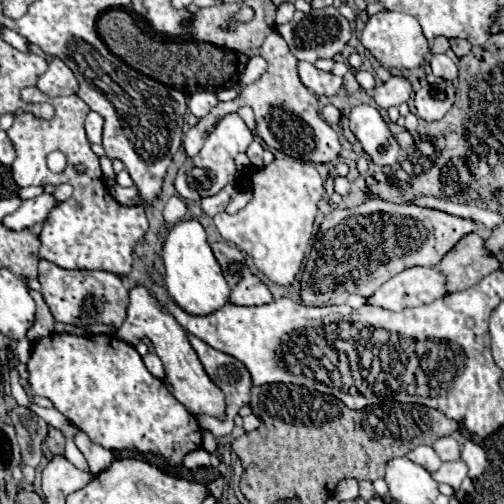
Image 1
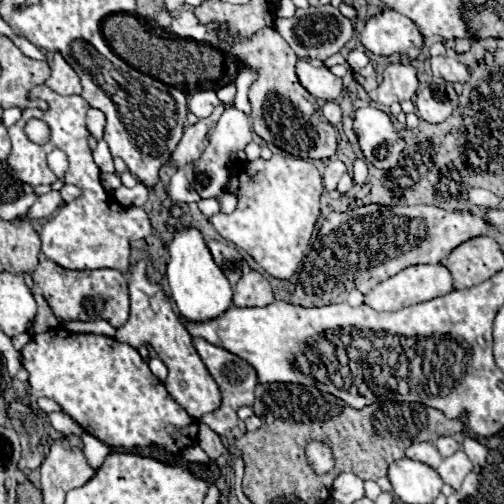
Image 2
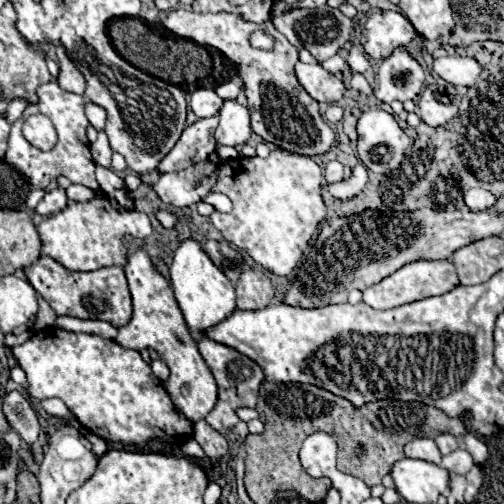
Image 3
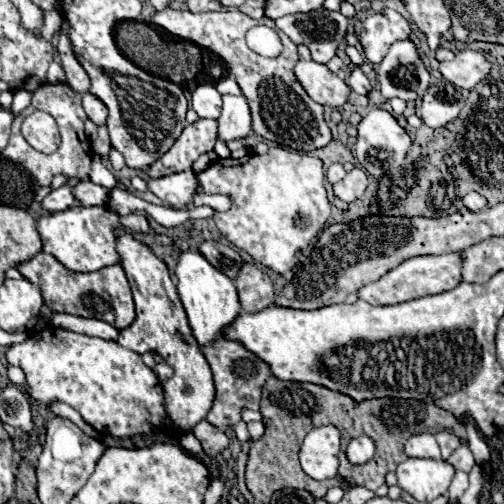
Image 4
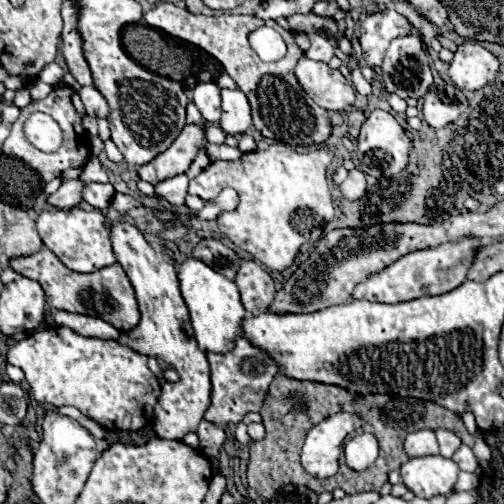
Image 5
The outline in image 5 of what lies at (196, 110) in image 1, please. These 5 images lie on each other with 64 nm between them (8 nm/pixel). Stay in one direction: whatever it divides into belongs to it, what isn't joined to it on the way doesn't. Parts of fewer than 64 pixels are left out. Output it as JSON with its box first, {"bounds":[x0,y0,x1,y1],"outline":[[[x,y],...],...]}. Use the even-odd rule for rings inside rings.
{"bounds":[192,82,220,124],"outline":[[[202,82],[194,88],[192,102],[206,122],[218,124],[220,120],[220,88],[214,82]]]}

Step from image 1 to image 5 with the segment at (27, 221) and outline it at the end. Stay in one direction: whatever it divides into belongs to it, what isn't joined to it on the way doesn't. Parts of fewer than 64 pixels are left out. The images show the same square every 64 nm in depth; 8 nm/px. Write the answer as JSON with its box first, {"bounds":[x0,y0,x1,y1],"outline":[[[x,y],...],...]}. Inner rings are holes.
{"bounds":[48,180,84,210],"outline":[[[68,180],[60,186],[60,190],[56,190],[54,194],[48,196],[48,204],[56,206],[60,210],[70,210],[74,206],[80,204],[82,196],[80,196],[80,188],[84,186],[84,182],[80,180]]]}

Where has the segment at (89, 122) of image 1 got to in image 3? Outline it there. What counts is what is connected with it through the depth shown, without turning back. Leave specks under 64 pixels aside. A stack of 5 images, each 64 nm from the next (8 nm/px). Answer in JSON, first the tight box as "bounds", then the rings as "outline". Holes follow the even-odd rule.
{"bounds":[86,102,106,132],"outline":[[[88,102],[88,104],[86,104],[86,116],[88,116],[88,122],[90,122],[98,132],[104,130],[104,124],[106,124],[106,112],[104,112],[104,108]]]}

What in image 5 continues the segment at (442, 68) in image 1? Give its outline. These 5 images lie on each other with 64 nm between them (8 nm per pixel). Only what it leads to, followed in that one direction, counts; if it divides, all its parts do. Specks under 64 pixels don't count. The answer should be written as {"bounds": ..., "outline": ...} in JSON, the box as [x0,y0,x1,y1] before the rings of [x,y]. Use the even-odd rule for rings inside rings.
{"bounds":[448,42,500,90],"outline":[[[464,42],[458,46],[454,60],[448,66],[448,76],[460,90],[480,90],[484,84],[492,82],[500,62],[492,52],[476,42]]]}

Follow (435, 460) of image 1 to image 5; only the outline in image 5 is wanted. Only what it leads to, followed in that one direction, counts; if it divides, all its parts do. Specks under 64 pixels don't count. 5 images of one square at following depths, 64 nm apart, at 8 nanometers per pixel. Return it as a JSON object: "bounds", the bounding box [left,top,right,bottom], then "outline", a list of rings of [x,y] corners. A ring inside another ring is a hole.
{"bounds":[404,430,438,458],"outline":[[[418,430],[406,436],[404,450],[410,458],[414,456],[434,456],[438,454],[438,442],[432,430]]]}

